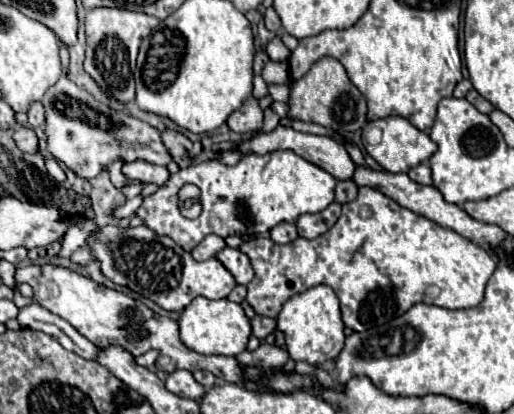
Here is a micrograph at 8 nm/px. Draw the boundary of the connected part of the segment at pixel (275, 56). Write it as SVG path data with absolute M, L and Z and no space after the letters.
M275 36L275 38L267 44L265 52L267 52L267 56L269 56L271 62L287 62L287 58L289 58L289 54L291 54L291 52L283 46L283 42L279 40L279 36Z

